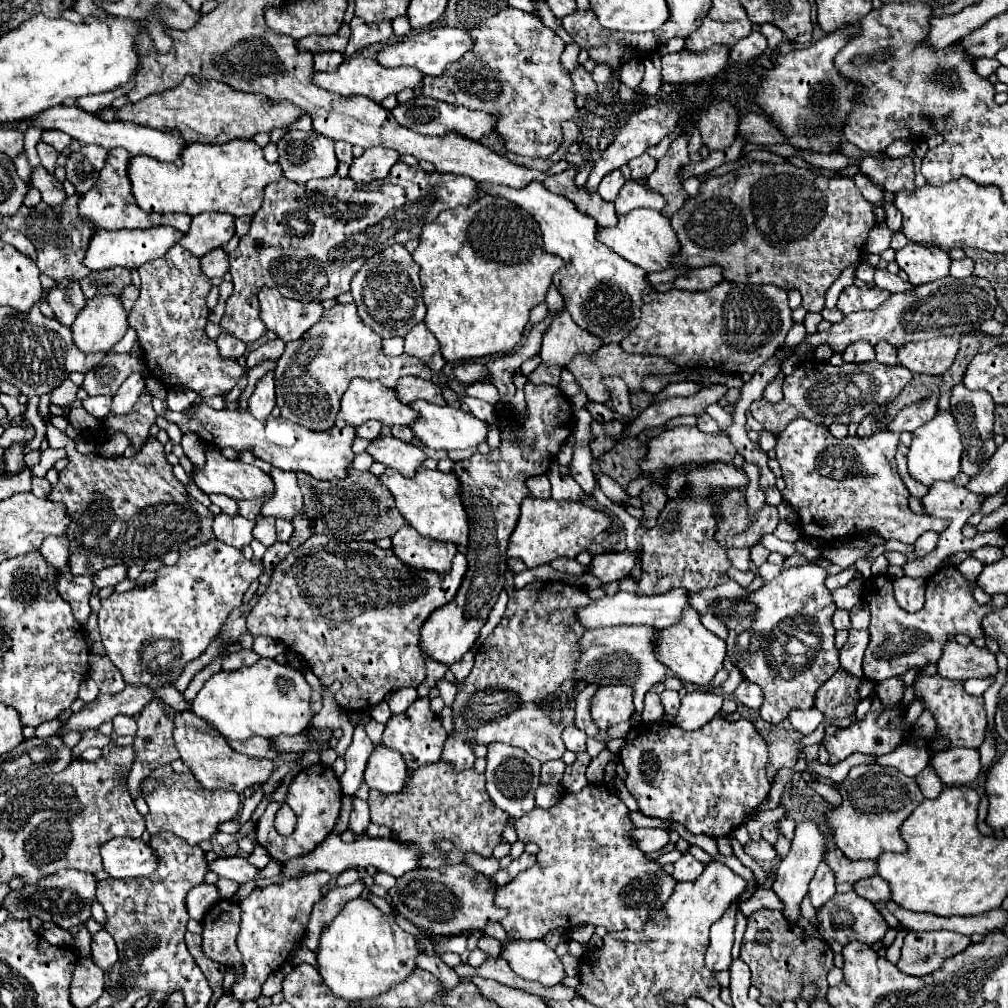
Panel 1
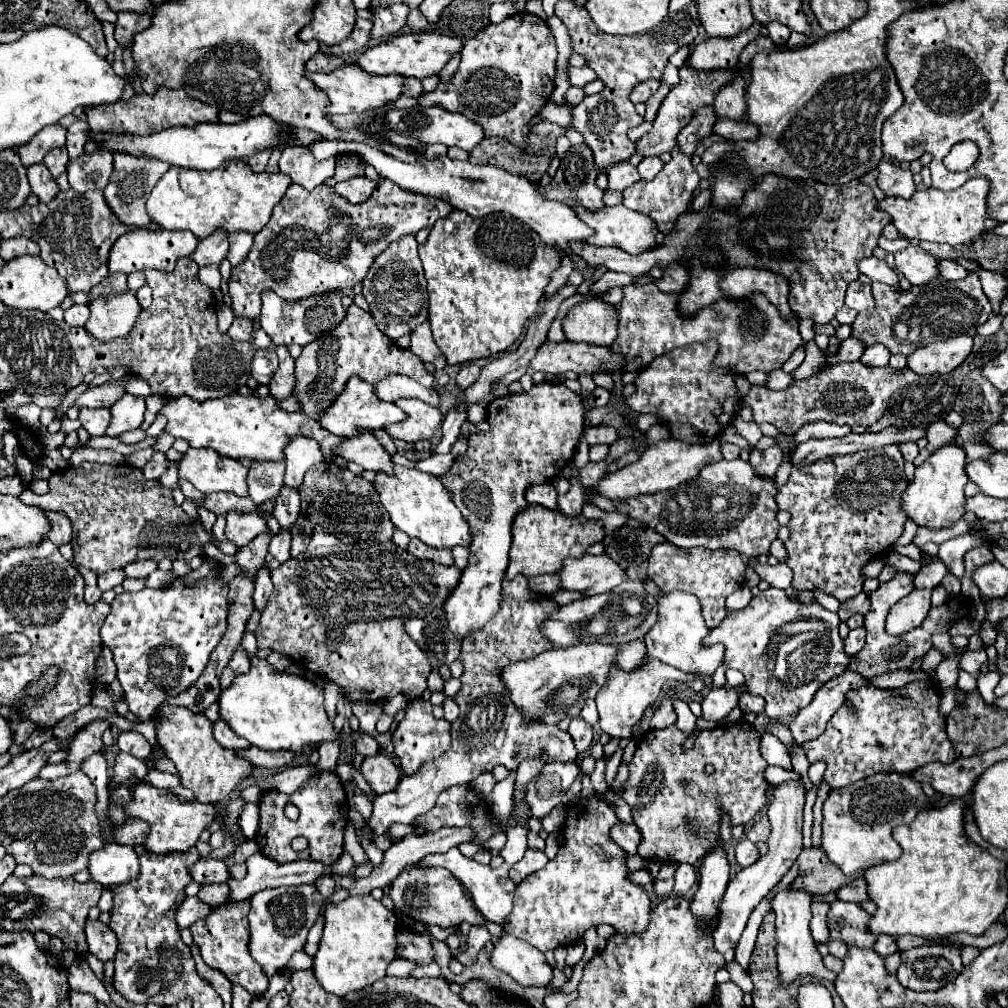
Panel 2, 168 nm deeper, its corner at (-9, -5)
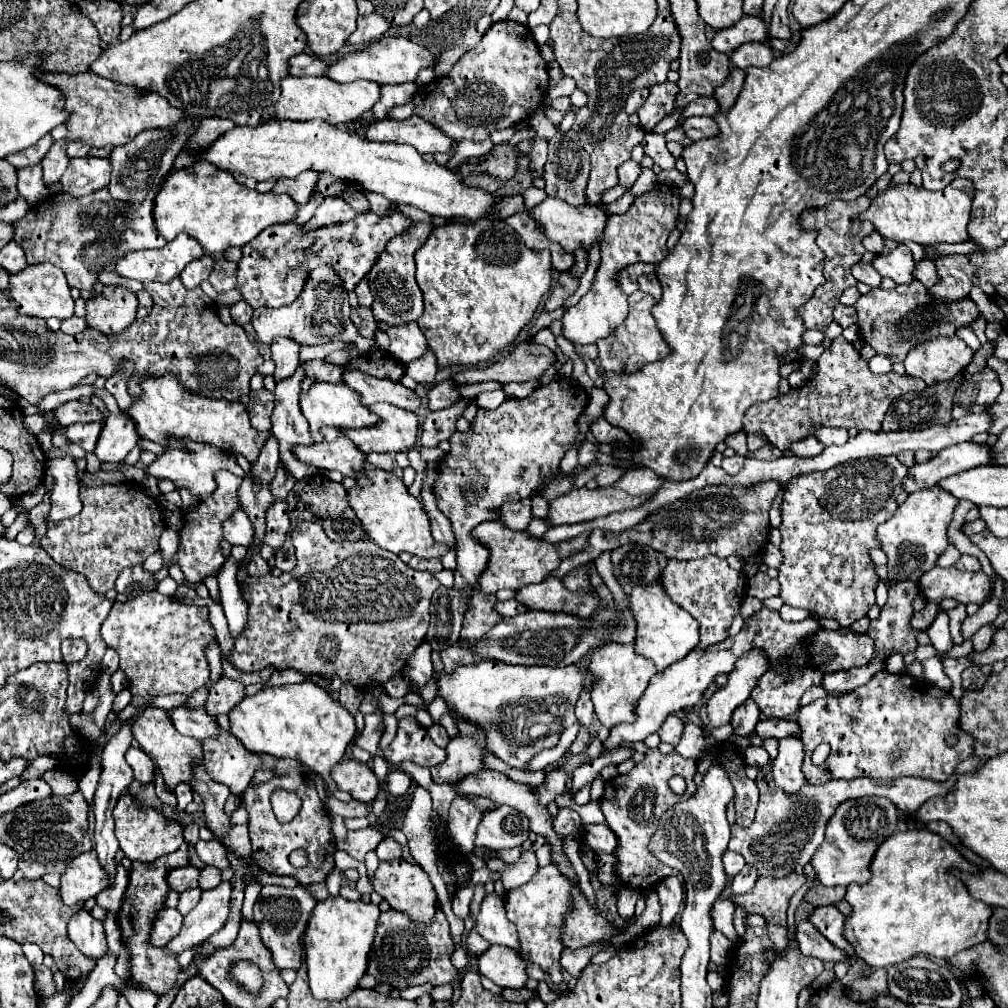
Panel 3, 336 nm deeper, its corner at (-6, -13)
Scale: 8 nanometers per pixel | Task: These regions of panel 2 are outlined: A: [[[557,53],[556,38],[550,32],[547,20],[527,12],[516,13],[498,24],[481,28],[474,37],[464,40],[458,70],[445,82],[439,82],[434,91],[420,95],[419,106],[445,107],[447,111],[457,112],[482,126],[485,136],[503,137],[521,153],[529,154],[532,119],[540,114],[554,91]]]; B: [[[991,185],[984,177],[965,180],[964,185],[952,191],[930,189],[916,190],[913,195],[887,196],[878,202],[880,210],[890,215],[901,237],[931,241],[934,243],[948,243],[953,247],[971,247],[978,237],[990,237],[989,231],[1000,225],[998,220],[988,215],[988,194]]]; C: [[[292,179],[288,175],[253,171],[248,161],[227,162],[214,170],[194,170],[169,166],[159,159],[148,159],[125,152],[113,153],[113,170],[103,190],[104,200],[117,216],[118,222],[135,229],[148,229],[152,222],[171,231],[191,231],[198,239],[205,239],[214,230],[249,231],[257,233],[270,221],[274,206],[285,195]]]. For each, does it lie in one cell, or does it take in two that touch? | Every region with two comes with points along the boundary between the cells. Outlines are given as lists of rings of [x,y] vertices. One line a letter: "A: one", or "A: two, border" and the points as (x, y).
A: one
B: one
C: two, border (169, 166), (151, 188), (145, 201), (145, 211), (153, 221)

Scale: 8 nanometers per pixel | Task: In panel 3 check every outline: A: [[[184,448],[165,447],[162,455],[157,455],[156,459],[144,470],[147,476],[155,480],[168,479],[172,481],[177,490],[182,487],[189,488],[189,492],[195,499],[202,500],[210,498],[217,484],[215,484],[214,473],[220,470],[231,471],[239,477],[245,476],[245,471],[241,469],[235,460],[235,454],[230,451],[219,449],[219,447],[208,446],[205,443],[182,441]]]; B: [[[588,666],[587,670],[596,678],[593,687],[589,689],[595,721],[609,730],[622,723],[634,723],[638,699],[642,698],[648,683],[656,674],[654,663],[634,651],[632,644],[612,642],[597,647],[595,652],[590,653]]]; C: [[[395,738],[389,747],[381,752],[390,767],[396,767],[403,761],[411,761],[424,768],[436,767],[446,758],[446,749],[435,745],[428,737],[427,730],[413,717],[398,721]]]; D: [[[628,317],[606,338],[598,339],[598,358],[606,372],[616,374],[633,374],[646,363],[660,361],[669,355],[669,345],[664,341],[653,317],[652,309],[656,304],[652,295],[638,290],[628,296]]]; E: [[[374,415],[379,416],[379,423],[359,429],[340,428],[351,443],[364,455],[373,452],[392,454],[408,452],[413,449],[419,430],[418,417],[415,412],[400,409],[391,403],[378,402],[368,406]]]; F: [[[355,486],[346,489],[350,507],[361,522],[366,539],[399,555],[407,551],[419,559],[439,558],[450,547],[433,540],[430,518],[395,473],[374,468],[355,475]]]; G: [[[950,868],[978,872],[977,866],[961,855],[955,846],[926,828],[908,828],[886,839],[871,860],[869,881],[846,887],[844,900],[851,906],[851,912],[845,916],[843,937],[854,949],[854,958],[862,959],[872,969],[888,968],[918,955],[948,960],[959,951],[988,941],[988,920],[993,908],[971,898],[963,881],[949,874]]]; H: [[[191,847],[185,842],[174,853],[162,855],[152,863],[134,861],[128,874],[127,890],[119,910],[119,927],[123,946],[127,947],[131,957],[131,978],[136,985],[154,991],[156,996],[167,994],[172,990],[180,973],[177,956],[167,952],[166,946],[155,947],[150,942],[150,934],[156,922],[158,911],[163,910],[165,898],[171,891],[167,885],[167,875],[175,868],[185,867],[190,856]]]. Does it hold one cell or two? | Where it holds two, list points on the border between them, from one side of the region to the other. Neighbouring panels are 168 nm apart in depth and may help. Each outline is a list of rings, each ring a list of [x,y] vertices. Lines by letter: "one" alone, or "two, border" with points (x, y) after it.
A: one
B: one
C: one
D: one
E: one
F: one
G: one
H: one

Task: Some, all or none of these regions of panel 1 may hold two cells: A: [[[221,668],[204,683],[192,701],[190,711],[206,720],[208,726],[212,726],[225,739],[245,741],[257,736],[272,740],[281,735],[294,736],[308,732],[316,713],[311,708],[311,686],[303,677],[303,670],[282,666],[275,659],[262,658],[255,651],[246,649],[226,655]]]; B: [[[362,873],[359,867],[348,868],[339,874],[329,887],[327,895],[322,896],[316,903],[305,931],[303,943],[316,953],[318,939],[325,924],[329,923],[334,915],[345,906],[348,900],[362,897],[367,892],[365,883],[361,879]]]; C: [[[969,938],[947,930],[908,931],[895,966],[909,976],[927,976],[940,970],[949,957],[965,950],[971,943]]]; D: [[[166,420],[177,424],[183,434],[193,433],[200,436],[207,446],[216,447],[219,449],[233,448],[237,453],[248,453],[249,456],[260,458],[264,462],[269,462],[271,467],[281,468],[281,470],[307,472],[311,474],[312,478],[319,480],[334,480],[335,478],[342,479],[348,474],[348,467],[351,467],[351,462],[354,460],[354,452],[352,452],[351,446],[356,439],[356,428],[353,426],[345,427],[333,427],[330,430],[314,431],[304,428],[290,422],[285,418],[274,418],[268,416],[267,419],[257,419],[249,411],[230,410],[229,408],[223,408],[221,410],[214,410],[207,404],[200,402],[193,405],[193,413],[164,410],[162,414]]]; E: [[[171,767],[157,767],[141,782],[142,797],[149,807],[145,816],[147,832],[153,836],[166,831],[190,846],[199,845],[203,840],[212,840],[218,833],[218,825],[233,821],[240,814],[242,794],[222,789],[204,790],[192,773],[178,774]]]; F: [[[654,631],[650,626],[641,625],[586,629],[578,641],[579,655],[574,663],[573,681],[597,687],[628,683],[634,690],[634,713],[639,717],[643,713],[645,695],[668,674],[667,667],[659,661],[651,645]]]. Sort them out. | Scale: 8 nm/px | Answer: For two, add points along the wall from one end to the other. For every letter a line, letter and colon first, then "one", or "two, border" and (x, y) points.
A: two, border (261, 657), (248, 666), (231, 670), (221, 669)
B: two, border (360, 879), (345, 885), (338, 885), (333, 882)
C: one
D: one
E: one
F: one

